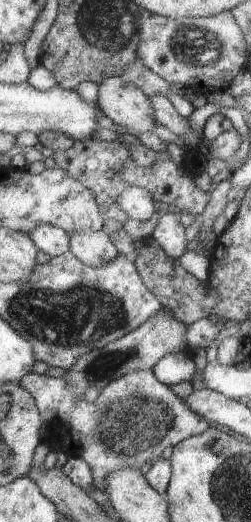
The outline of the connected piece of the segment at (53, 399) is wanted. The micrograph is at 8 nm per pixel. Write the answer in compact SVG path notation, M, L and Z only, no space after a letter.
M152 369L135 371L112 382L94 403L80 399L77 391L67 384L64 376L53 378L48 374L30 373L20 382L24 389L33 394L39 412L42 412L42 419L50 426L49 441L56 439L59 450L64 450L69 456L75 455L86 460L93 469L95 486L102 492L105 492L105 479L110 472L121 467L140 469L144 462L156 462L169 446L176 448L183 441L202 435L212 427L204 418L193 412L186 402L182 402L182 398L178 398L168 385L158 380Z

